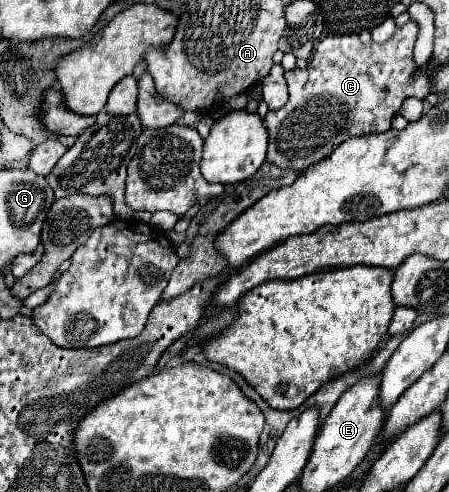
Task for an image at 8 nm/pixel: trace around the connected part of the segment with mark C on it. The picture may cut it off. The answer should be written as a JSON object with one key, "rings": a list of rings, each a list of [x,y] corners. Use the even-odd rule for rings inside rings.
{"rings":[[[409,20],[403,28],[397,28],[395,36],[393,36],[393,38],[389,38],[385,44],[363,46],[357,34],[327,36],[327,38],[323,38],[323,40],[317,44],[317,48],[315,48],[313,56],[309,58],[307,68],[303,68],[303,70],[301,70],[301,68],[293,68],[293,70],[285,72],[285,80],[287,80],[287,86],[289,86],[289,100],[287,100],[287,104],[285,104],[283,108],[273,110],[273,112],[267,112],[267,116],[265,116],[265,122],[267,122],[267,132],[269,132],[269,152],[267,152],[267,160],[269,160],[271,164],[279,166],[279,168],[291,168],[291,170],[299,170],[299,172],[303,172],[309,164],[315,164],[315,162],[319,162],[319,160],[327,158],[327,156],[329,156],[329,154],[331,154],[331,152],[333,152],[333,150],[335,150],[341,142],[345,142],[345,140],[347,140],[347,138],[351,138],[351,136],[387,132],[387,130],[391,128],[391,120],[393,120],[393,116],[397,114],[397,110],[401,108],[403,100],[405,100],[405,98],[409,98],[409,96],[415,96],[415,98],[425,98],[425,96],[429,94],[429,88],[431,88],[431,78],[429,78],[429,76],[425,76],[425,74],[421,74],[419,78],[411,80],[411,76],[413,76],[413,72],[415,72],[415,68],[417,68],[417,64],[415,64],[415,62],[413,62],[413,58],[411,58],[415,38],[417,38],[417,24],[413,24],[411,20]]]}

